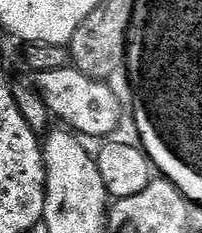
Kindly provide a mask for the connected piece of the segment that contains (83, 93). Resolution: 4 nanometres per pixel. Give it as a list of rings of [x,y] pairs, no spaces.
[[[74,67],[36,73],[33,79],[33,84],[45,99],[52,118],[59,120],[60,117],[63,120],[60,122],[72,127],[84,138],[110,138],[114,134],[111,132],[123,121],[125,106],[118,101],[116,95],[113,95],[113,91],[110,89],[107,81],[93,79]]]

